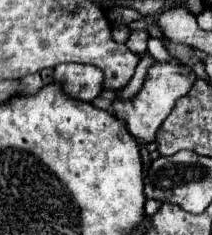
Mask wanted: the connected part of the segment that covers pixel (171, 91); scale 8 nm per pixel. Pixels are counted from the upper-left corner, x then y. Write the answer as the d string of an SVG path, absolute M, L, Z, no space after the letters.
M156 62L148 70L148 76L146 76L146 82L142 86L142 92L138 92L138 96L134 100L130 100L130 102L114 100L116 118L120 118L122 122L126 122L126 126L128 126L128 130L130 130L130 134L134 138L150 144L150 142L156 140L158 128L168 118L168 114L174 110L178 98L184 98L192 90L194 80L196 80L194 72L192 70L182 72L176 62L172 62L172 64L160 64L160 62Z

